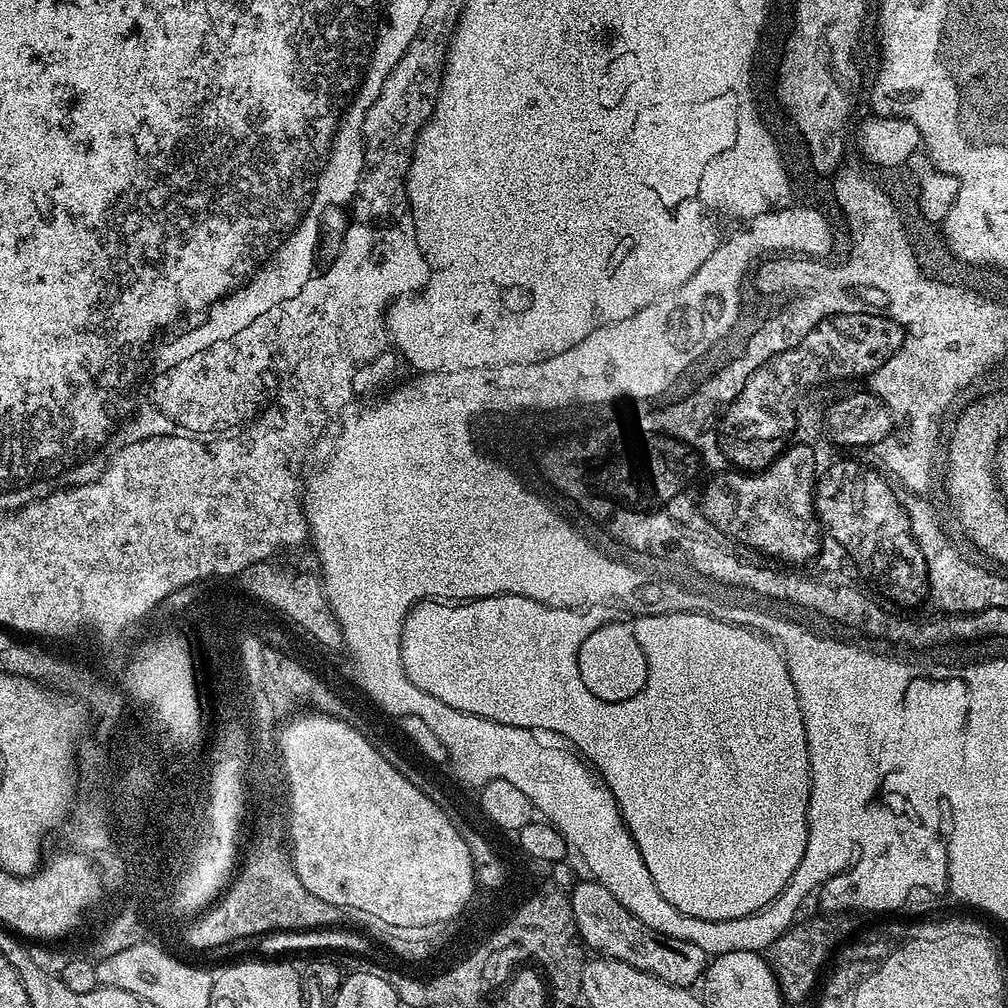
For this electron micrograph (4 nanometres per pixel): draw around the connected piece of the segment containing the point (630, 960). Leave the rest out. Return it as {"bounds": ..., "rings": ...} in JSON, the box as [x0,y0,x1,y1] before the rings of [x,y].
{"bounds":[569,878,710,989],"rings":[[[595,878],[589,879],[589,882],[577,881],[575,887],[571,889],[569,899],[580,937],[591,951],[592,948],[596,951],[593,953],[597,957],[626,962],[638,970],[649,972],[662,982],[679,988],[691,989],[692,983],[695,980],[697,983],[703,977],[704,970],[710,963],[710,957],[699,946],[694,946],[694,942],[682,942],[682,938],[670,938],[650,930],[650,926],[638,922],[638,918],[634,918],[634,914],[630,914],[630,910],[626,910],[626,906],[622,906],[622,902],[618,902],[618,898],[614,898],[614,894],[610,894],[610,890],[606,890],[606,886],[602,886]]]}

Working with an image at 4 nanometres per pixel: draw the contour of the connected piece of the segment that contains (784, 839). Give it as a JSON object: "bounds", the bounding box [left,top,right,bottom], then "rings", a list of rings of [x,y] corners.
{"bounds":[400,596,812,920],"rings":[[[481,596],[463,602],[421,600],[415,604],[400,630],[400,657],[406,678],[426,690],[438,702],[446,702],[468,716],[481,716],[496,724],[519,728],[541,728],[555,732],[563,738],[595,771],[610,790],[614,802],[620,808],[620,816],[634,838],[658,894],[682,910],[690,918],[699,920],[733,920],[746,918],[765,908],[790,882],[790,874],[798,870],[802,854],[806,854],[808,837],[808,803],[812,789],[812,771],[808,765],[806,730],[800,717],[794,682],[786,670],[780,649],[767,636],[744,627],[731,624],[701,612],[660,612],[657,616],[640,614],[635,617],[636,632],[620,620],[600,624],[580,640],[580,645],[568,644],[569,609],[552,608],[525,596]]]}

